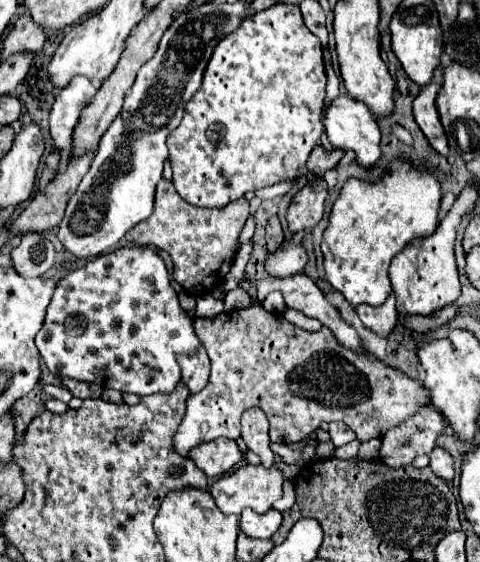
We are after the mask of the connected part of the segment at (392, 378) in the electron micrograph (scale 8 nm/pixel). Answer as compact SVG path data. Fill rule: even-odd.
M263 306L223 312L211 320L197 318L195 326L211 358L211 378L199 394L191 394L187 398L187 414L177 434L173 436L173 448L181 456L189 456L191 448L219 436L237 440L241 432L241 414L251 406L257 406L267 414L271 426L271 442L277 444L297 444L311 432L315 432L321 422L333 420L341 420L351 426L361 442L371 438L383 438L385 432L393 430L397 424L405 422L421 408L431 406L431 392L423 384L405 376L401 370L387 366L375 356L355 354L353 350L345 348L329 328L309 332L291 324L281 314L277 316L273 312L267 312Z

